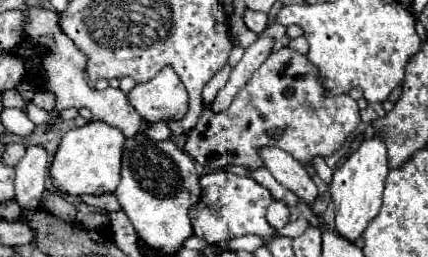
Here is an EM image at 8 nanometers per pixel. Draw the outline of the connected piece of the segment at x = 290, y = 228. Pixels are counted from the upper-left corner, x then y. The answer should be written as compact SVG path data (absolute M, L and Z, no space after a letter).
M297 219L297 221L293 221L293 223L287 223L283 229L275 231L275 237L289 237L289 239L295 239L295 237L299 237L307 227L309 227L309 223L307 223L305 219Z

